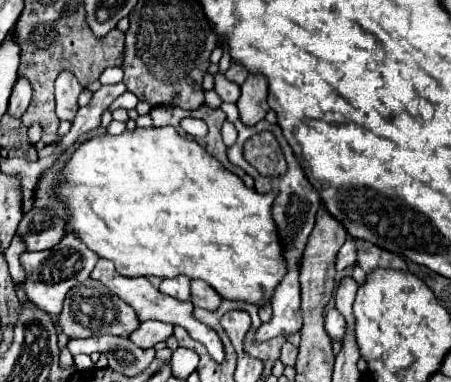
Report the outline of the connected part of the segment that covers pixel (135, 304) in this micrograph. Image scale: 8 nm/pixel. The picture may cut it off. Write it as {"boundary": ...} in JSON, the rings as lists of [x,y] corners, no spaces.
{"boundary":[[[99,258],[99,262],[95,264],[95,268],[93,268],[93,272],[91,272],[91,278],[99,280],[101,284],[105,284],[113,294],[117,294],[117,296],[119,296],[123,302],[127,302],[131,308],[135,308],[141,320],[161,320],[161,322],[169,322],[169,324],[183,326],[183,328],[191,334],[193,340],[205,344],[205,348],[209,350],[209,354],[213,356],[215,362],[223,362],[225,352],[223,352],[223,344],[221,344],[217,332],[211,330],[207,324],[201,324],[199,320],[195,320],[195,318],[191,316],[191,310],[193,310],[193,304],[191,304],[191,302],[179,302],[179,300],[175,300],[175,298],[171,298],[171,296],[159,292],[147,278],[127,278],[127,276],[121,276],[121,274],[115,272],[113,264],[111,264],[109,260],[103,260],[103,258]]]}

